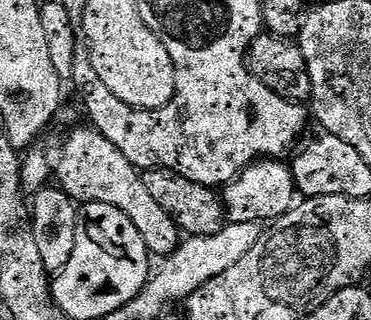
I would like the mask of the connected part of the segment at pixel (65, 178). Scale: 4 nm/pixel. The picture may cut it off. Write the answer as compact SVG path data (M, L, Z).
M95 128L78 129L72 130L73 134L60 150L60 159L54 162L54 178L60 181L57 182L59 189L77 204L110 204L112 208L118 208L118 212L130 216L130 224L134 224L134 228L142 232L142 240L146 240L149 255L156 257L157 254L157 259L163 260L174 253L182 241L182 231L170 212L166 212L166 208L160 207L154 196L150 196L136 166L130 164L130 160L126 160L126 156L122 156L122 152L118 152L118 148Z

